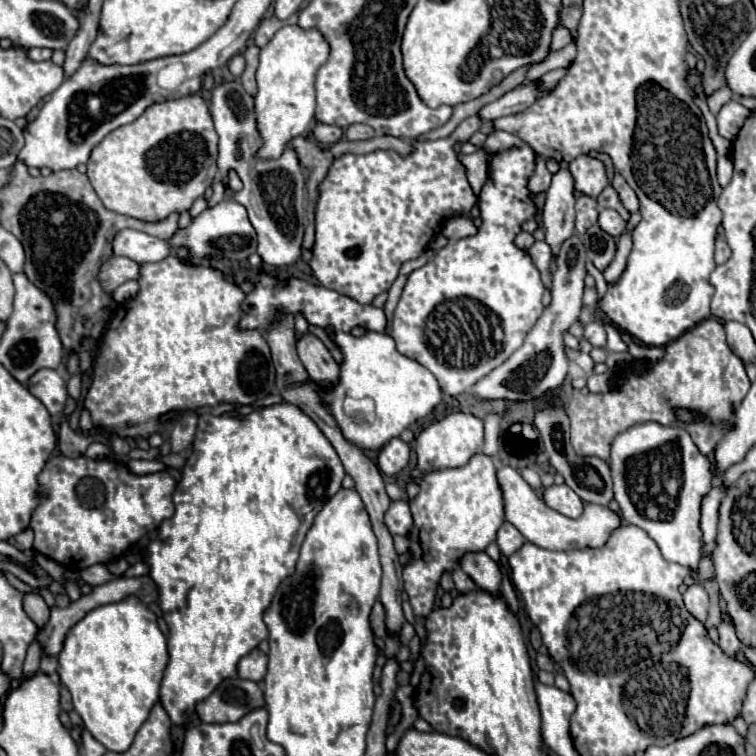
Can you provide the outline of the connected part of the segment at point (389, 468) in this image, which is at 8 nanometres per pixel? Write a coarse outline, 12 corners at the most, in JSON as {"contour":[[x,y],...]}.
{"contour":[[393,438],[379,450],[387,476],[409,464],[409,444]]}

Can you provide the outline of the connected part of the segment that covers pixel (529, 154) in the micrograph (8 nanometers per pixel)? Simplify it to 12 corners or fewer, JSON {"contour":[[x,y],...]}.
{"contour":[[529,144],[495,154],[491,180],[525,198],[535,152]]}

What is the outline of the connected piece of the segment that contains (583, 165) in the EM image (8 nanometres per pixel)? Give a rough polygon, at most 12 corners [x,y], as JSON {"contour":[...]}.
{"contour":[[589,156],[569,164],[575,190],[599,196],[607,186],[605,166]]}

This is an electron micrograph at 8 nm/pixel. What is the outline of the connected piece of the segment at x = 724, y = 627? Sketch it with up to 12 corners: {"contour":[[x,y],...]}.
{"contour":[[721,620],[719,646],[729,656],[741,650],[741,642],[735,636],[733,626]]}

